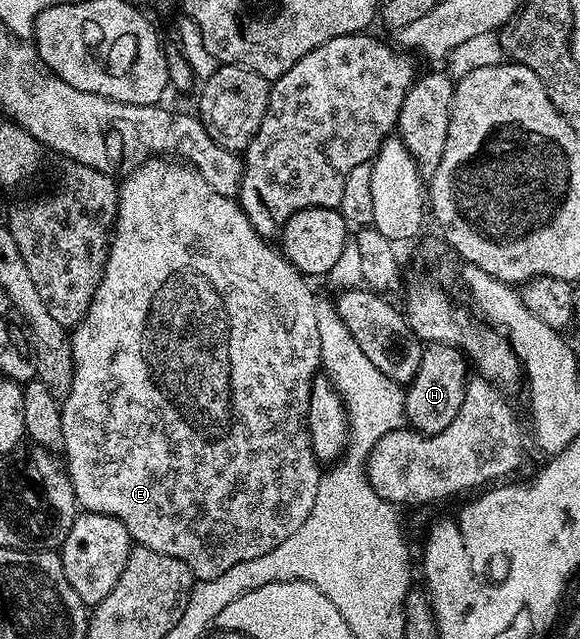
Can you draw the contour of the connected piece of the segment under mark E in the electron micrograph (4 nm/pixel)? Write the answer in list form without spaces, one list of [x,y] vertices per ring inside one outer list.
[[[153,158],[144,161],[143,164],[133,167],[132,173],[120,184],[120,197],[118,198],[118,214],[116,215],[116,226],[112,230],[112,238],[108,246],[108,260],[104,263],[104,273],[96,287],[94,298],[88,307],[86,318],[71,333],[72,338],[72,385],[68,395],[63,397],[60,405],[62,414],[62,438],[64,439],[63,455],[68,456],[66,467],[68,477],[74,486],[77,505],[85,512],[97,512],[118,518],[122,526],[130,534],[130,538],[139,547],[158,550],[158,554],[170,554],[170,558],[178,558],[190,566],[193,577],[196,580],[209,580],[218,578],[218,574],[226,574],[230,566],[238,566],[238,562],[250,562],[250,558],[258,558],[278,542],[286,542],[302,522],[310,515],[310,510],[314,510],[314,498],[318,494],[318,482],[322,475],[321,461],[316,459],[312,449],[312,439],[308,433],[308,411],[310,410],[310,396],[312,394],[312,381],[316,379],[321,371],[320,347],[318,346],[318,314],[316,306],[318,296],[312,293],[312,288],[304,273],[297,270],[294,265],[284,258],[284,253],[279,247],[273,246],[264,237],[250,226],[250,218],[240,208],[239,203],[231,196],[218,194],[202,174],[198,174],[183,162],[173,162],[168,158]]]

